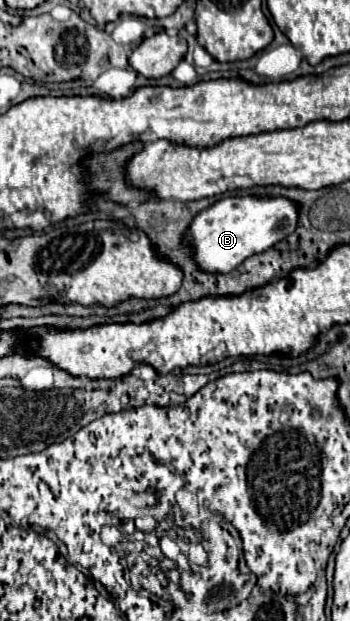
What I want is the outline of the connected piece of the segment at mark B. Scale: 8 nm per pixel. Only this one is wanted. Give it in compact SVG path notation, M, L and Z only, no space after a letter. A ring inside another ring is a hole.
M228 196L202 210L190 224L186 238L194 244L194 258L206 272L230 272L246 258L270 250L298 226L298 202L282 196Z

